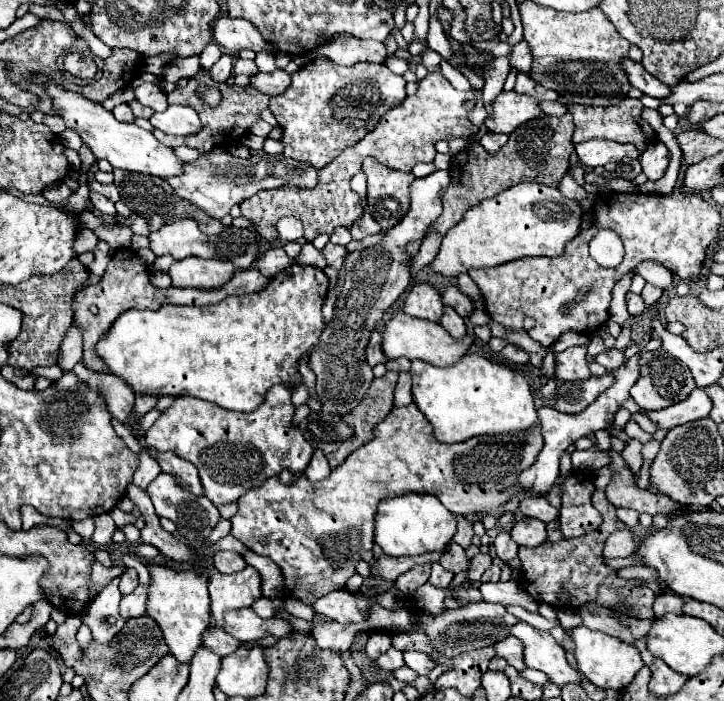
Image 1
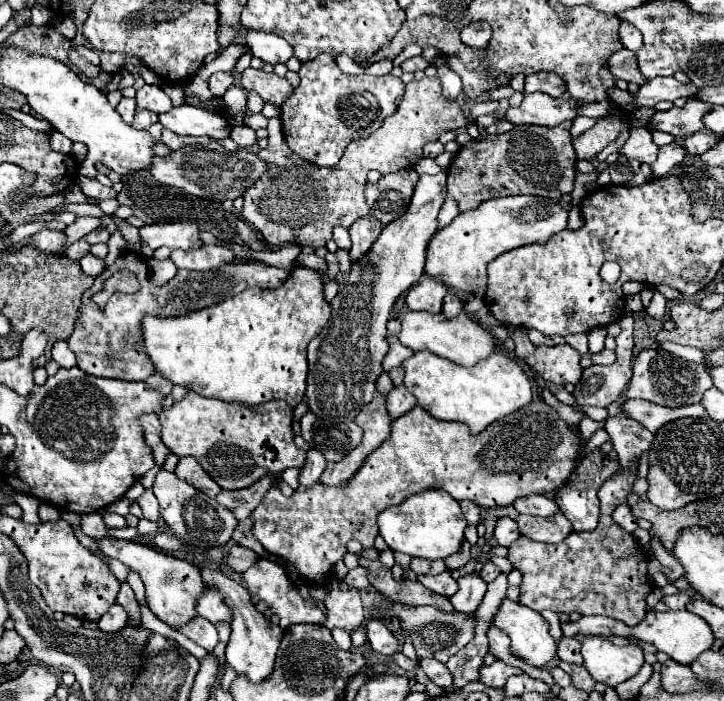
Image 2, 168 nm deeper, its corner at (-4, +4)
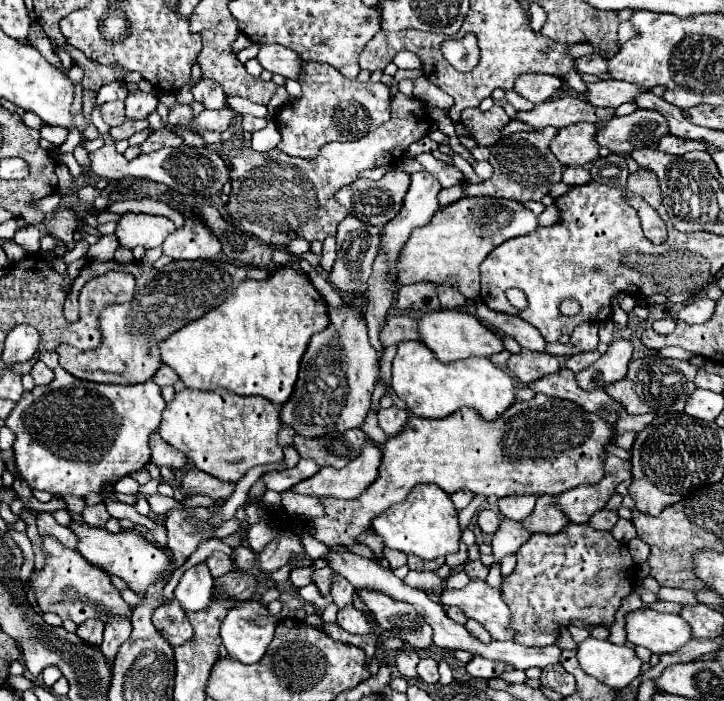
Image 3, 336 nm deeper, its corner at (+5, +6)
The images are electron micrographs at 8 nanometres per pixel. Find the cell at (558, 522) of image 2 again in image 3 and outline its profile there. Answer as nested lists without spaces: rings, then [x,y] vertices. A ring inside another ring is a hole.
[[[538,496],[534,512],[520,524],[532,534],[558,534],[568,522],[562,510],[558,510],[554,496]]]

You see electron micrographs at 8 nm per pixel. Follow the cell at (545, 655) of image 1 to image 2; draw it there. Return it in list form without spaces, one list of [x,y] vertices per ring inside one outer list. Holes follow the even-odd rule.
[[[503,598],[493,626],[503,630],[511,640],[511,650],[531,666],[543,666],[557,654],[557,642],[549,634],[543,616],[519,602]]]

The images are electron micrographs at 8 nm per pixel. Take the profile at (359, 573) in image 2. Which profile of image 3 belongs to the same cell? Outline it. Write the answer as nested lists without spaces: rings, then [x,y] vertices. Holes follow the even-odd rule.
[[[326,566],[326,568],[320,568],[320,570],[314,572],[314,582],[316,582],[316,586],[320,588],[320,592],[322,592],[324,596],[330,594],[330,588],[332,588],[334,576],[336,576],[336,572],[334,572],[332,568],[328,568],[328,566]]]

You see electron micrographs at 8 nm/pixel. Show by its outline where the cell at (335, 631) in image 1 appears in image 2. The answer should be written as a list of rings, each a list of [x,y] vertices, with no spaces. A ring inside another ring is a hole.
[[[335,574],[329,576],[327,588],[329,588],[329,596],[323,602],[325,612],[327,612],[325,626],[327,628],[345,628],[345,630],[353,630],[353,628],[361,626],[363,624],[363,606],[361,606],[359,590],[355,590],[355,588],[341,590]]]

